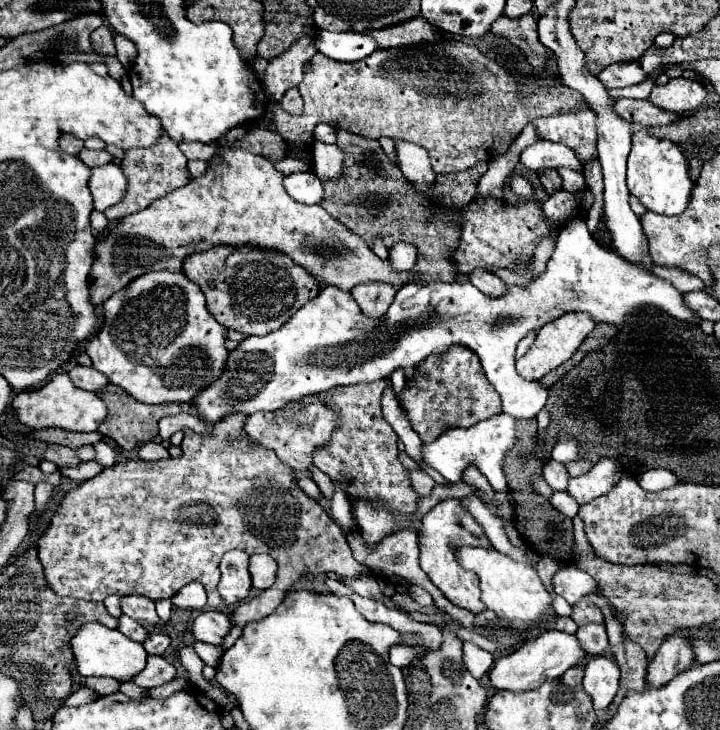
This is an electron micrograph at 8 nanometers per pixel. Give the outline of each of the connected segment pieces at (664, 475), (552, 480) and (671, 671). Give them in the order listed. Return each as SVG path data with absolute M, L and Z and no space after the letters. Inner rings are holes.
M651 469L651 471L645 471L637 481L639 481L639 485L643 489L649 489L649 491L669 489L669 487L673 487L673 485L679 483L677 475L671 473L669 469Z
M549 459L545 465L543 465L543 479L549 483L549 487L553 491L565 491L567 489L567 481L569 481L569 475L567 475L567 469L563 463L557 463L553 459Z
M689 631L673 633L671 637L667 637L663 641L657 655L651 659L651 663L647 667L647 677L645 677L647 685L659 689L693 665L687 633Z

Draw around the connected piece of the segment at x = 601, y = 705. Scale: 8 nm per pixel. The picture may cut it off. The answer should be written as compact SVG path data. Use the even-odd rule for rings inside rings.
M609 655L589 659L585 665L583 689L593 699L593 707L597 711L603 711L611 705L619 689L619 667L615 661L611 661Z

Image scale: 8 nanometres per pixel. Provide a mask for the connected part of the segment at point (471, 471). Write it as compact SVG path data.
M467 467L465 473L463 473L463 481L475 485L475 487L479 489L481 495L485 495L485 497L493 497L493 489L491 489L489 481L479 473L479 469L475 469L475 467Z

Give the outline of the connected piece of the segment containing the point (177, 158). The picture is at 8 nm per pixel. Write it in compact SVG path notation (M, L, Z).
M167 133L151 149L131 149L131 151L127 151L127 155L121 163L121 169L123 169L127 181L129 181L129 187L127 187L127 193L125 193L121 203L103 211L105 217L111 219L111 221L117 221L117 219L123 219L131 213L137 213L137 211L149 207L155 199L165 197L171 191L175 191L179 187L185 187L191 181L191 175L187 171L187 157L179 151L175 141L169 141Z

